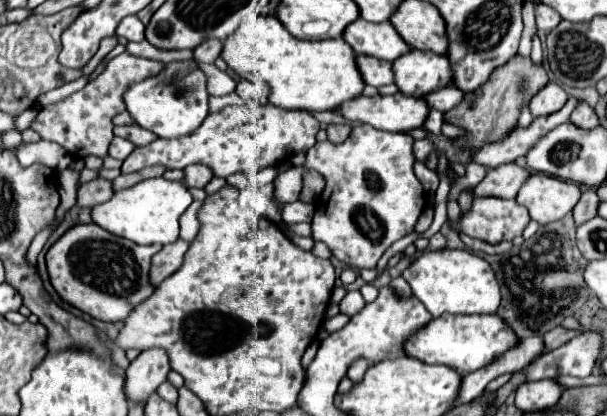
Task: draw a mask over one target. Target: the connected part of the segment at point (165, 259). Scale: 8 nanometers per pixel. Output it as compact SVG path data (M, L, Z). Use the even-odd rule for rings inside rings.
M176 240L172 244L162 246L162 250L158 254L154 254L152 258L152 268L150 268L150 284L158 286L162 280L166 280L170 274L174 274L184 260L186 250L190 248L190 244L186 240Z

